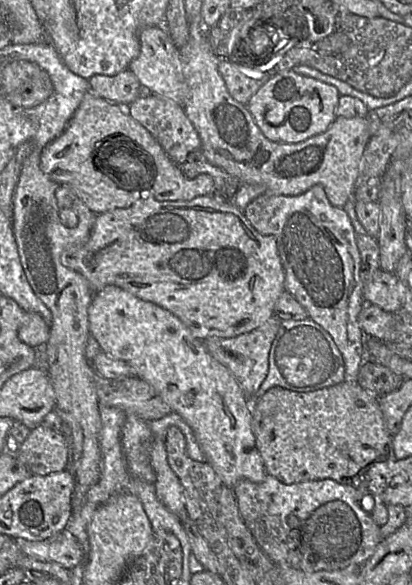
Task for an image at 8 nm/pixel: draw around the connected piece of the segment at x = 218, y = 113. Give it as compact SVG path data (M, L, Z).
M208 31L207 35L189 36L187 43L179 48L179 51L183 74L190 91L190 97L183 108L200 137L200 149L211 164L220 167L242 184L264 186L265 193L271 195L295 196L306 192L314 185L322 185L329 202L335 207L343 207L349 197L354 196L360 160L371 137L366 117L336 117L325 132L299 143L270 141L255 123L247 106L237 102L229 94L217 69L220 58L212 51Z

